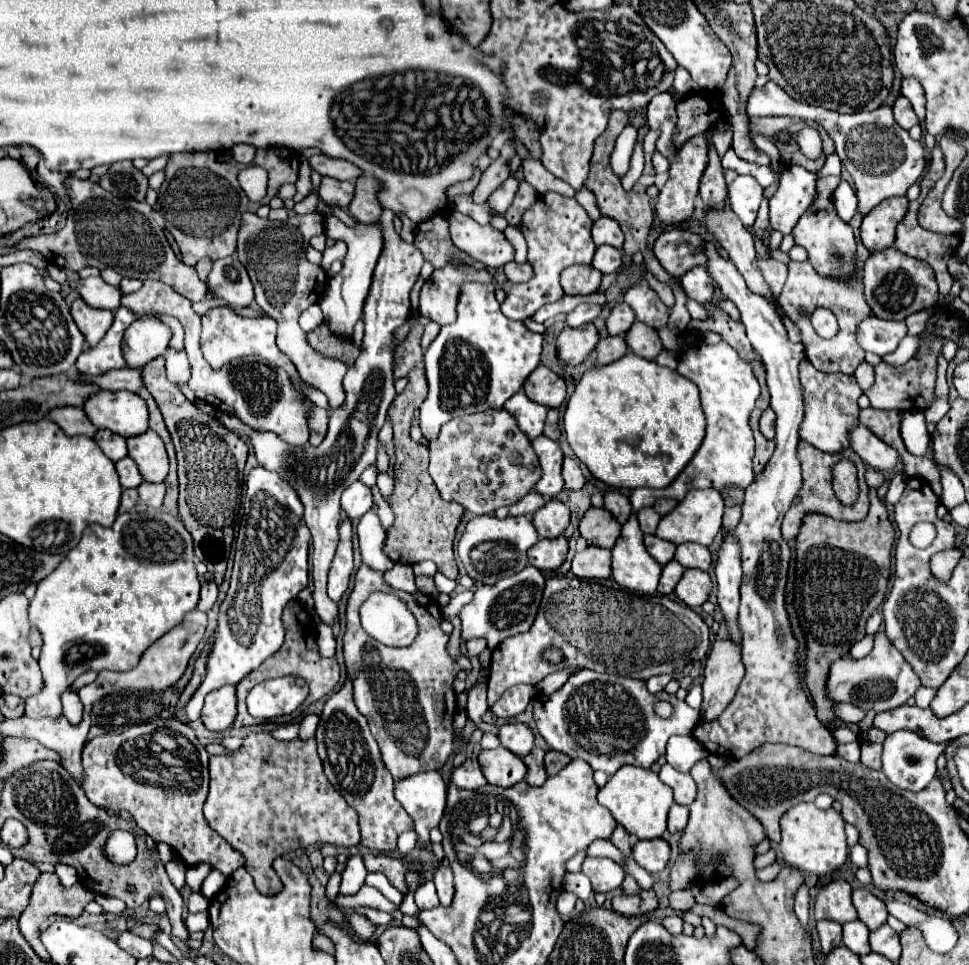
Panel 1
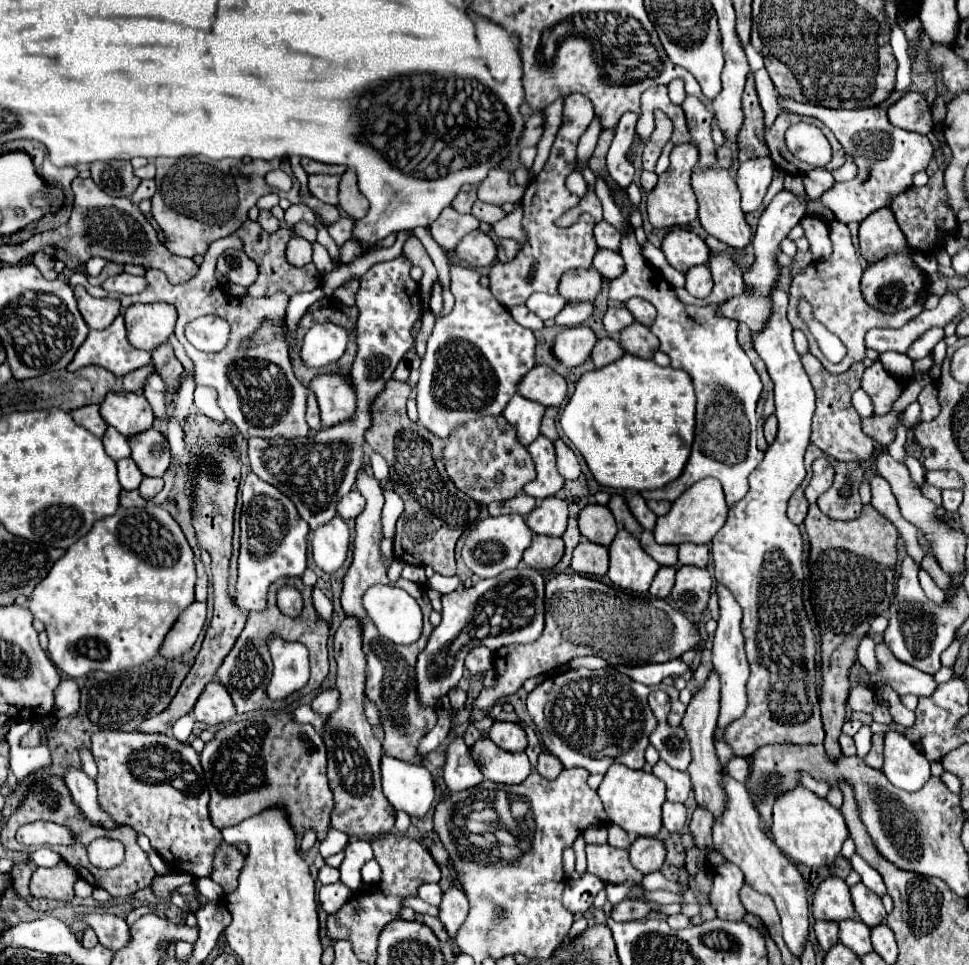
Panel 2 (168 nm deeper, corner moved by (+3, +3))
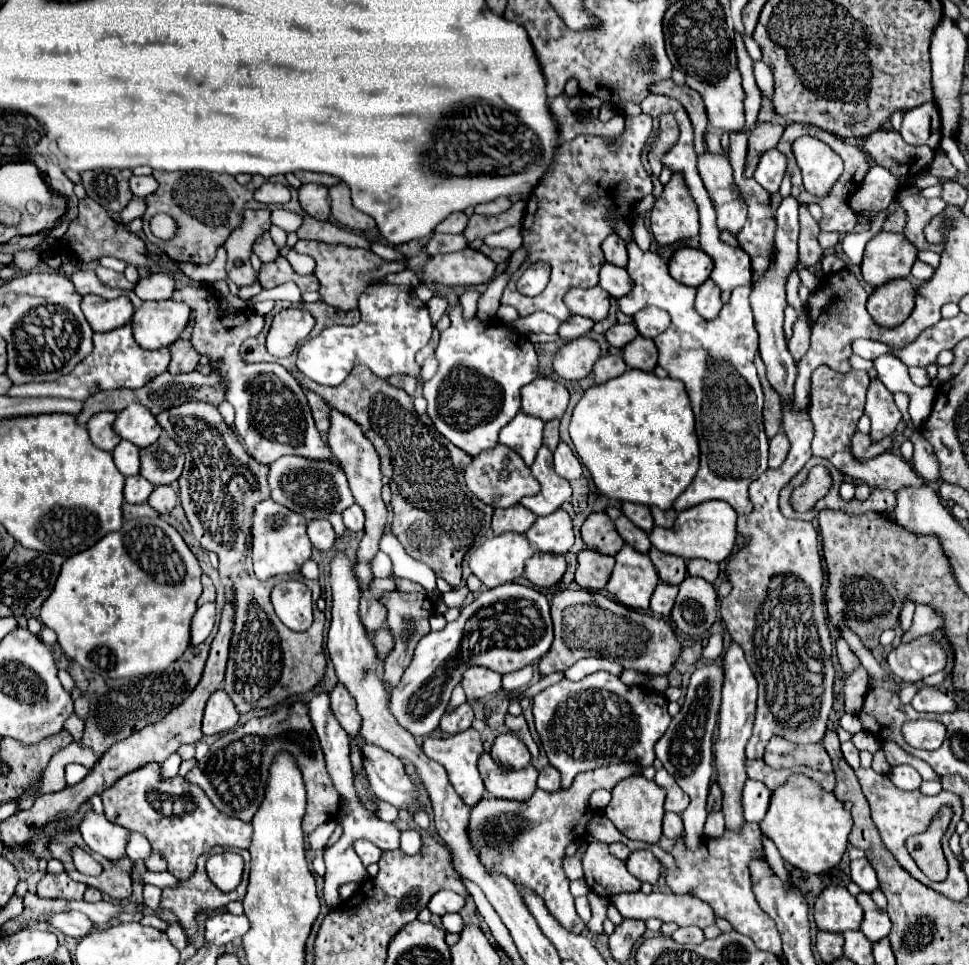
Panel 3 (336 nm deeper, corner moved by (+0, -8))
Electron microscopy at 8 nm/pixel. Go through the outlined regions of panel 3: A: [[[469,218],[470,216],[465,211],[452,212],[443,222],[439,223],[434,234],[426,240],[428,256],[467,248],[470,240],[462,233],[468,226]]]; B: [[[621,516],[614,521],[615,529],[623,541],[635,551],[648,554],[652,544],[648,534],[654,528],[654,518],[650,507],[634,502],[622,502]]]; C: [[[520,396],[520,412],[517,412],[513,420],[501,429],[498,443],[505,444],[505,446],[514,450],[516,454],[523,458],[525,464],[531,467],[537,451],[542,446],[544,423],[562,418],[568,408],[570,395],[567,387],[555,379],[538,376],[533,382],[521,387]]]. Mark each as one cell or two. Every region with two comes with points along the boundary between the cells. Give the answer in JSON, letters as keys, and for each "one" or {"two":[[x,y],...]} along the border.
{"A":{"two":[[434,232],[448,233],[461,233]]},"B":{"two":[[621,513],[634,523],[647,535]]},"C":{"two":[[520,411],[522,410],[530,415],[539,417],[544,422]]}}

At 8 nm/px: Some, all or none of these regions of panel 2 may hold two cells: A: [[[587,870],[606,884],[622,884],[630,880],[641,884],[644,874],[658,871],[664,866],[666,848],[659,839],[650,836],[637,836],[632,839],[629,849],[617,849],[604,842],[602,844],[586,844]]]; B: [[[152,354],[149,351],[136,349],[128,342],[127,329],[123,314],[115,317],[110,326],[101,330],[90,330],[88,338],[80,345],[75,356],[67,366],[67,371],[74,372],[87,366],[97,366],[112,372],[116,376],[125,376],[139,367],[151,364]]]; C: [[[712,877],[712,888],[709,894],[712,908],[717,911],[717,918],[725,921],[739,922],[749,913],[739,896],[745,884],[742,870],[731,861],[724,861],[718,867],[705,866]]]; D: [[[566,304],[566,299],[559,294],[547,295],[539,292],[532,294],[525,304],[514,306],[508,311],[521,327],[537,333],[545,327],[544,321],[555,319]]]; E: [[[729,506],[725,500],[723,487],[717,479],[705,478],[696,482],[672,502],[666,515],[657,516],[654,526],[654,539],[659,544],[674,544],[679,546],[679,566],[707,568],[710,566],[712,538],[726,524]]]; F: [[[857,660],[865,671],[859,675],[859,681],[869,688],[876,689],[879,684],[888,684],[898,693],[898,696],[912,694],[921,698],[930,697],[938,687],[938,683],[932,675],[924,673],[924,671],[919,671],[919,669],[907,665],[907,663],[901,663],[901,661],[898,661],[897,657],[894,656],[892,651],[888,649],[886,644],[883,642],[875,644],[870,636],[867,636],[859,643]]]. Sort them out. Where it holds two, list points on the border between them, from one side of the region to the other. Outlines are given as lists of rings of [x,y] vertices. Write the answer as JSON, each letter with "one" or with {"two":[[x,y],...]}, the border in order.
{"A":{"two":[[627,849],[629,862],[643,874]]},"B":"one","C":"one","D":{"two":[[525,303],[534,312],[543,321]]},"E":{"two":[[707,545],[686,541],[679,546]]},"F":{"two":[[875,644],[874,651],[879,662],[879,670],[874,674],[865,672]]}}

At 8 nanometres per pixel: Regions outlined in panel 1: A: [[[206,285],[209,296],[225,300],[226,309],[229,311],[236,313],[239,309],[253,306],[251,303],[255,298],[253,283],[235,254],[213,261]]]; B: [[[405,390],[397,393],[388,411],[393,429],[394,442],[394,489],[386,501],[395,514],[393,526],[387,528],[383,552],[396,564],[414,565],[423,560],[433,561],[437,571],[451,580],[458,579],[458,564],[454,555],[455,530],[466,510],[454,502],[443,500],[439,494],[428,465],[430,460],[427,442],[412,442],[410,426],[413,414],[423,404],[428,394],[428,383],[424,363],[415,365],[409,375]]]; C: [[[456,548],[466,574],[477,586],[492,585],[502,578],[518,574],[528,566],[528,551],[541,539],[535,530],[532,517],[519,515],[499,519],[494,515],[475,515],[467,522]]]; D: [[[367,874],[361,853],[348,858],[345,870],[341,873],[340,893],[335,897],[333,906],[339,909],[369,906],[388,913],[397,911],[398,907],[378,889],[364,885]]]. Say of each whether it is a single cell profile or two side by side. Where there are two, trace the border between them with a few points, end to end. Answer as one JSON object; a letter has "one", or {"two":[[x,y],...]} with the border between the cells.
{"A":"one","B":"one","C":"one","D":{"two":[[364,885],[352,895],[339,893]]}}

